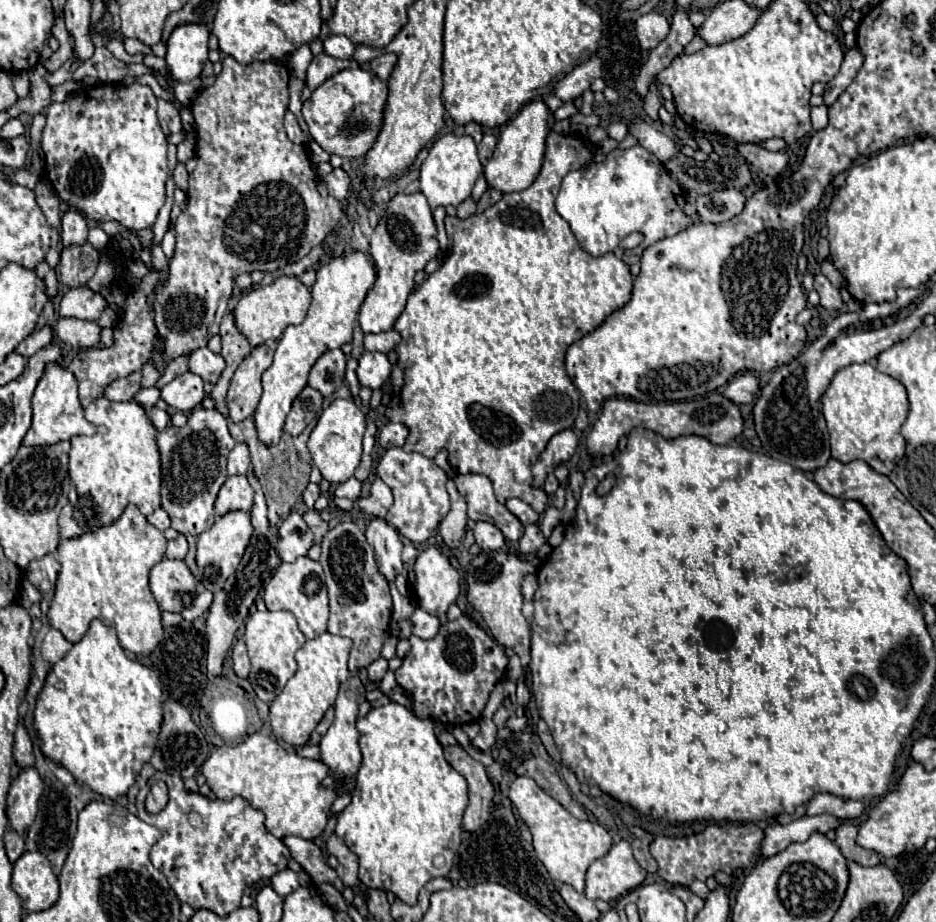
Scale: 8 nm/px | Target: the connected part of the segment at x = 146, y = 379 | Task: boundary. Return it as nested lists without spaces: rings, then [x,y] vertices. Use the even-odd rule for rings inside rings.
[[[145,364],[143,366],[143,388],[147,388],[147,386],[155,386],[157,384],[157,380],[159,380],[159,370],[155,368],[155,366],[151,366],[151,364]]]

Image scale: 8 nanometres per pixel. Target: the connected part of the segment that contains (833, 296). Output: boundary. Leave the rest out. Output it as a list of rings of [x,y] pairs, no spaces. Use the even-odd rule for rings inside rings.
[[[817,274],[815,276],[815,290],[821,296],[821,306],[827,308],[829,312],[843,308],[843,300],[839,296],[839,290],[823,274]]]

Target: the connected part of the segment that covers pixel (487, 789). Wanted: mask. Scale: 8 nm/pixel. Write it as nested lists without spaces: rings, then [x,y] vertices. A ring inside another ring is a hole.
[[[459,744],[445,746],[445,760],[467,780],[469,806],[463,816],[463,830],[475,832],[489,818],[489,806],[493,804],[495,786],[491,784],[485,766],[473,760]]]

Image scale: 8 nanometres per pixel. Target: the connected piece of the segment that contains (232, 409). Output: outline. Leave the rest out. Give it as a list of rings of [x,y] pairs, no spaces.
[[[267,344],[255,346],[239,364],[227,392],[227,408],[233,422],[249,418],[261,398],[261,374],[273,362],[273,350]]]

